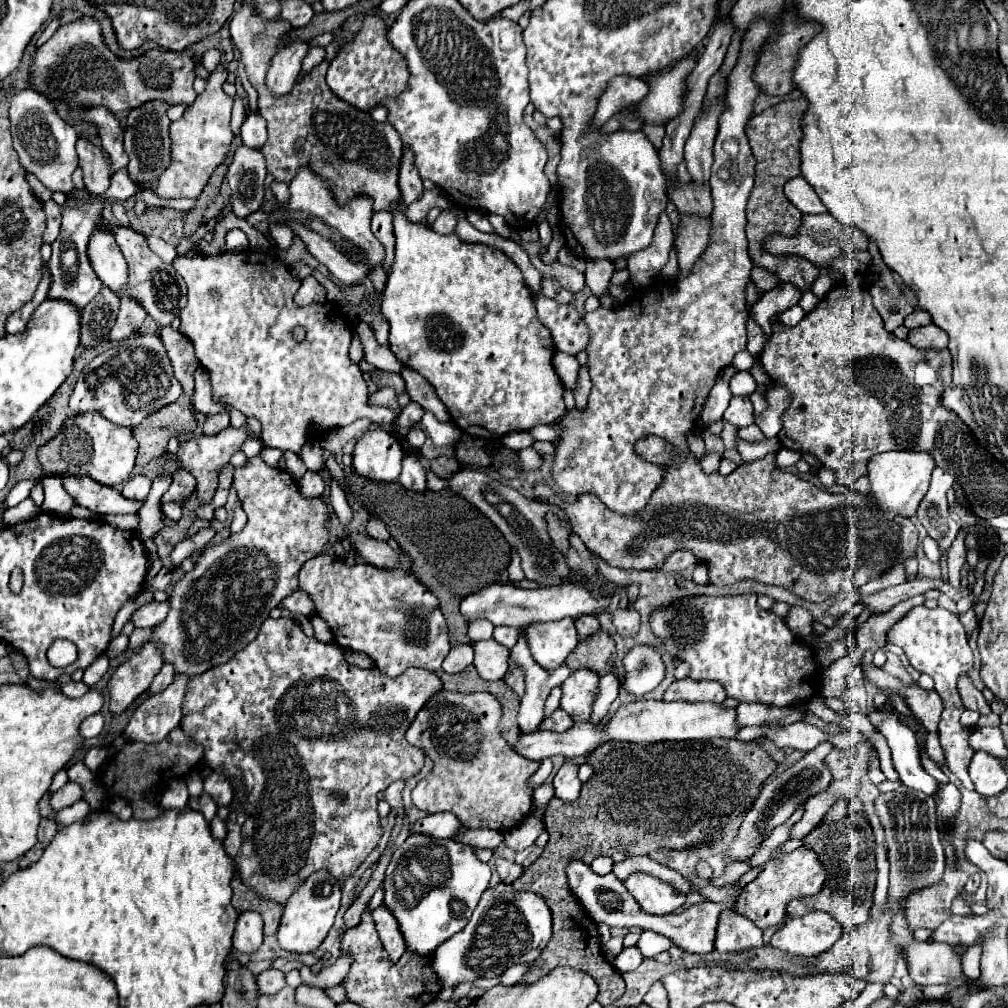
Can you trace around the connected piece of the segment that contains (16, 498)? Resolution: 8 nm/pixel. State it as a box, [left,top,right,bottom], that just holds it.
[4,478,40,508]

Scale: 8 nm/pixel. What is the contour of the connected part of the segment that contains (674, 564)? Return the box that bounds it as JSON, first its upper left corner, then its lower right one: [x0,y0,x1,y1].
[658,550,696,574]

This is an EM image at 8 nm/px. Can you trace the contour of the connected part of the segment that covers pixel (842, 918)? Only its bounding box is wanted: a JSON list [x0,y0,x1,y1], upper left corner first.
[788,818,876,932]

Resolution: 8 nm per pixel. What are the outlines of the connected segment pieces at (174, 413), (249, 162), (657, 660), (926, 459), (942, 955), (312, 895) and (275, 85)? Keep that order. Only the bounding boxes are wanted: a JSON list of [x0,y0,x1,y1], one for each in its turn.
[[132,396,196,466],[226,144,266,218],[618,646,666,696],[868,450,936,516],[892,908,962,984],[278,872,340,952],[266,42,308,96]]

